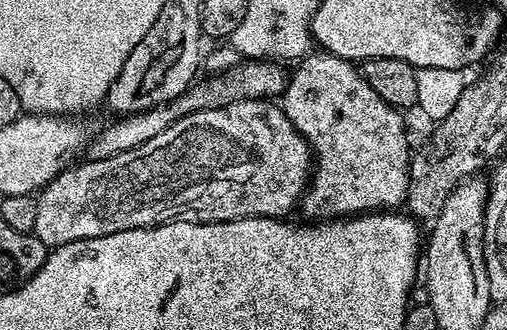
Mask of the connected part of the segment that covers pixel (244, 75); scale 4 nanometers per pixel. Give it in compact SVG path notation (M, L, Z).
M248 59L236 65L229 72L219 72L209 76L209 81L197 80L182 95L164 105L147 109L145 113L133 113L116 119L113 125L108 125L100 134L93 136L86 146L87 160L97 161L112 157L122 151L130 151L146 139L154 139L154 135L162 135L166 127L170 127L178 119L203 109L219 109L221 105L229 105L231 101L247 101L249 99L276 99L288 86L289 74L284 73L285 66L276 59Z

